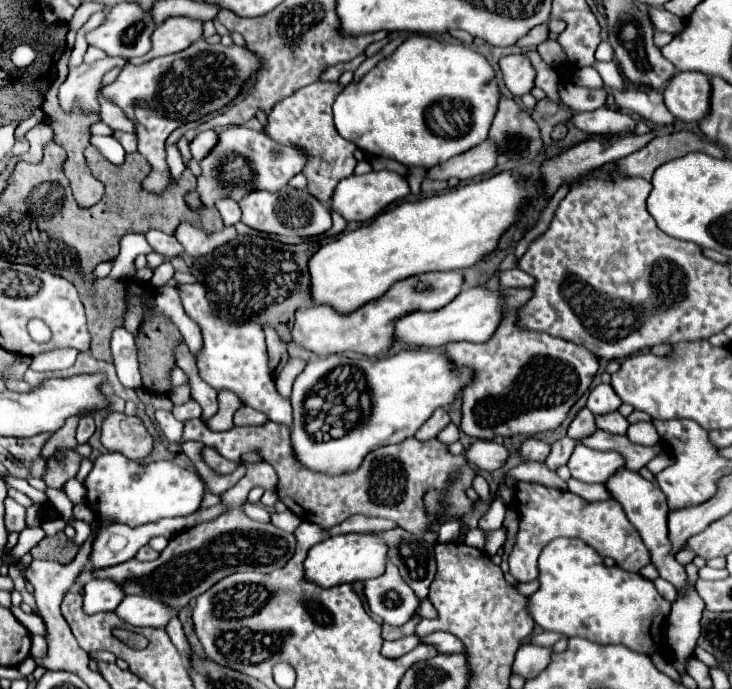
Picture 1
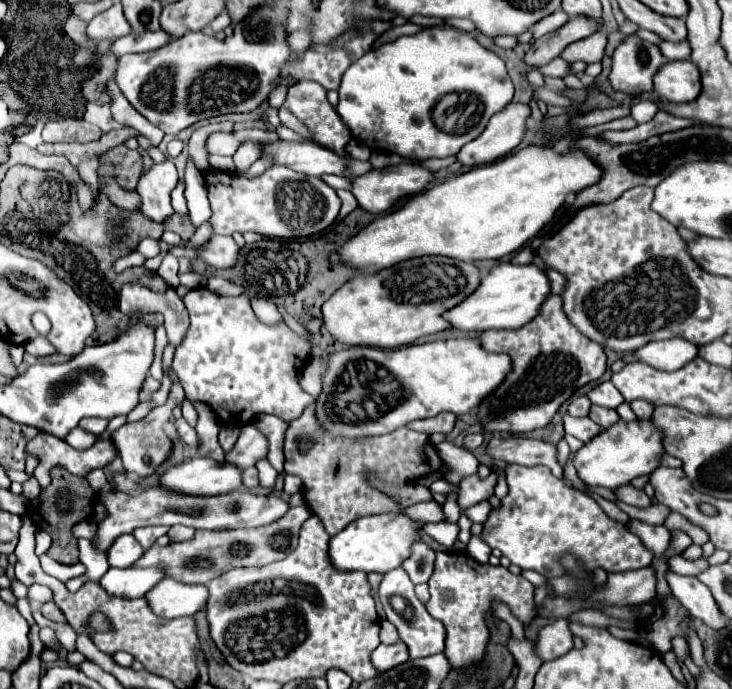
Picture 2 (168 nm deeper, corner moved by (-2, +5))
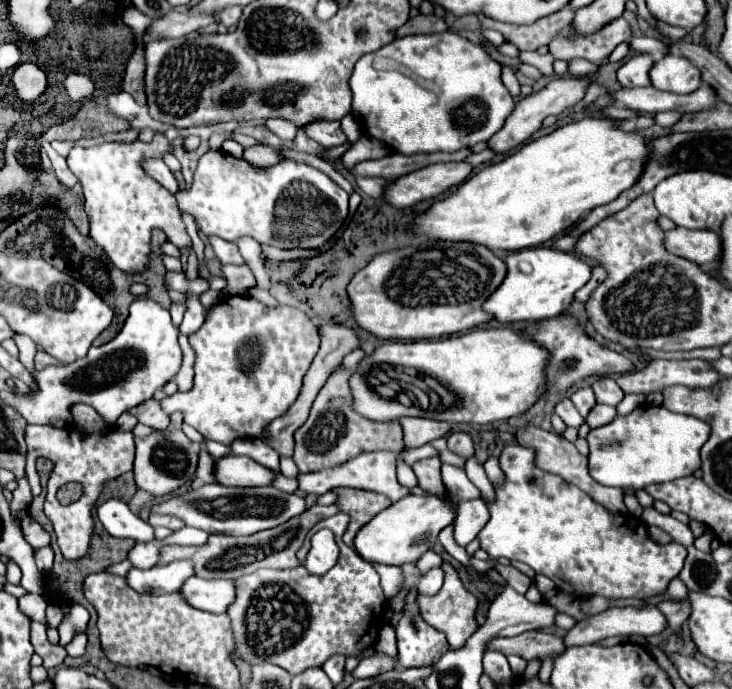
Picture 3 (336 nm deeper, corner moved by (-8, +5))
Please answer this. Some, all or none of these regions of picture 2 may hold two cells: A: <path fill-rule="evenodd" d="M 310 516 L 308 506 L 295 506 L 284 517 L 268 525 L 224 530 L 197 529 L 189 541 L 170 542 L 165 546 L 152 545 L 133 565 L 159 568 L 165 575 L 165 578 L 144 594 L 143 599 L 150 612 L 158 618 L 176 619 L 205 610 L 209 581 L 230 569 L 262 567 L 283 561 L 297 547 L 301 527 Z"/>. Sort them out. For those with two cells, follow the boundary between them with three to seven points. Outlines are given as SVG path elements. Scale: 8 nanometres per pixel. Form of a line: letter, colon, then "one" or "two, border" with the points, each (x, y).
A: two, border (165, 578), (168, 577), (179, 582), (203, 584), (206, 586)

